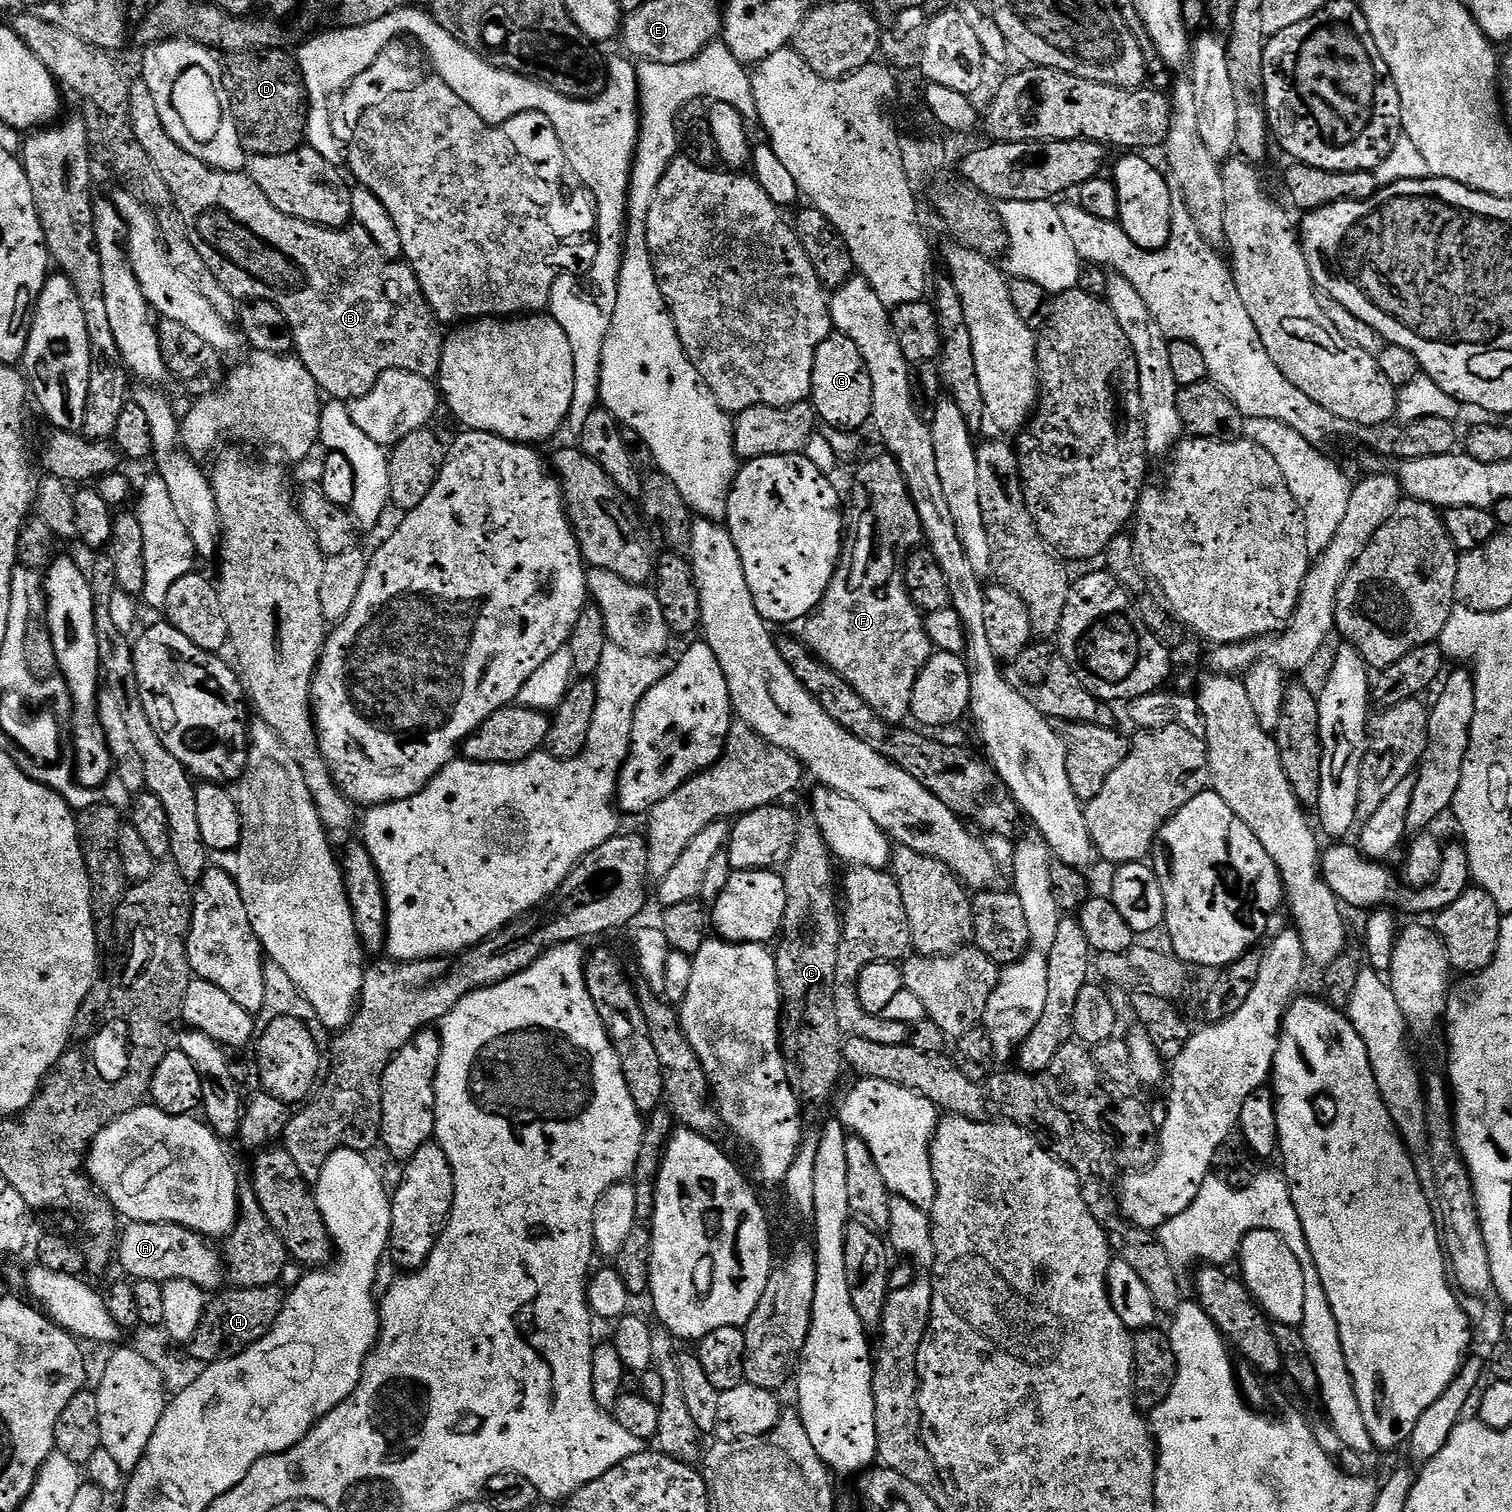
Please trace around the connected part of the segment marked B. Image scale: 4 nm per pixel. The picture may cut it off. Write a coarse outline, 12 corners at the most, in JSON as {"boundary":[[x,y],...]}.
{"boundary":[[142,78],[130,122],[192,252],[274,302],[325,397],[439,373],[414,270],[186,154]]}

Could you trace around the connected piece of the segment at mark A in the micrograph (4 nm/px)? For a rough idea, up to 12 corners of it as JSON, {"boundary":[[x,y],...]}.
{"boundary":[[132,1222],[118,1264],[133,1281],[226,1284],[221,1253],[181,1224]]}

